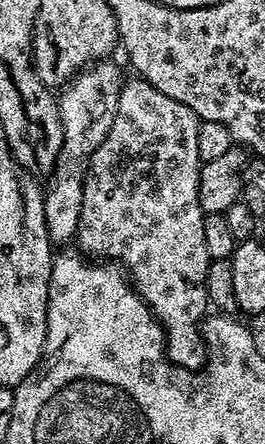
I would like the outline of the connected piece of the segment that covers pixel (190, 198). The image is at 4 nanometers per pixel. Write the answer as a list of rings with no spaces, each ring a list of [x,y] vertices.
[[[132,79],[133,81],[125,81],[121,87],[121,95],[117,99],[117,114],[115,119],[111,123],[111,129],[107,131],[105,138],[101,143],[97,145],[97,149],[93,153],[90,153],[87,158],[87,168],[83,173],[83,205],[81,207],[81,214],[79,215],[79,227],[77,228],[77,235],[75,238],[75,245],[82,254],[88,255],[93,259],[104,259],[109,263],[116,263],[127,274],[132,286],[137,290],[137,294],[147,302],[149,309],[153,312],[154,317],[157,318],[157,322],[160,323],[161,328],[165,331],[165,348],[168,352],[170,361],[175,365],[181,365],[184,369],[192,369],[194,371],[200,370],[204,366],[207,360],[207,346],[205,344],[205,338],[203,336],[203,322],[210,312],[211,306],[209,303],[209,296],[207,295],[207,271],[209,270],[210,257],[207,255],[207,243],[203,236],[203,219],[206,213],[201,209],[199,203],[199,175],[201,174],[201,167],[203,162],[199,159],[199,139],[197,138],[197,127],[199,119],[192,113],[190,109],[183,103],[179,103],[175,99],[171,99],[167,95],[163,95],[155,87],[151,87],[147,82],[140,79]]]

